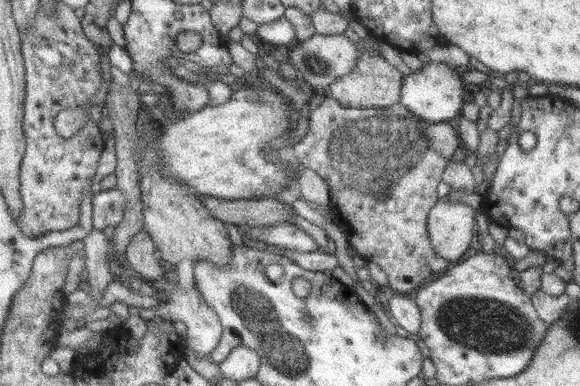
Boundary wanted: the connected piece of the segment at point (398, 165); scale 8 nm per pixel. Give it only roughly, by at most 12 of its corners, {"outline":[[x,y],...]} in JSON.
{"outline":[[325,95],[290,154],[349,246],[412,295],[426,217],[461,145],[401,103]]}

